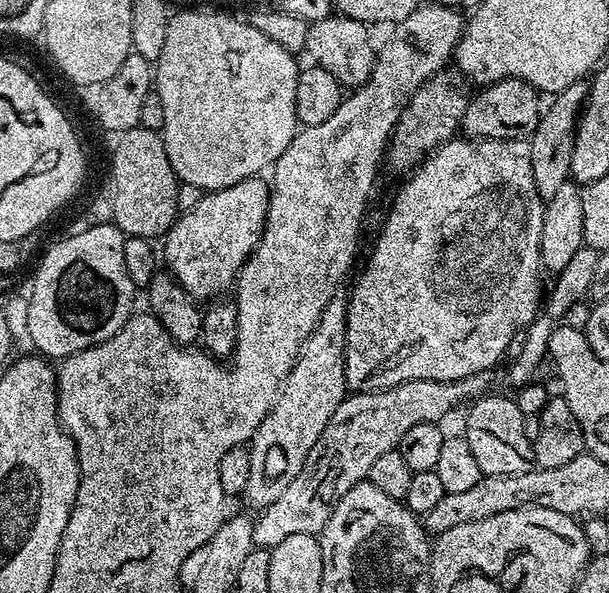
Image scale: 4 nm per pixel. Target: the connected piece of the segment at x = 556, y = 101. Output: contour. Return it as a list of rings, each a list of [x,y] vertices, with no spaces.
[[[581,80],[570,84],[560,94],[551,99],[552,102],[543,107],[538,124],[532,137],[527,139],[530,148],[530,172],[534,176],[534,188],[538,188],[538,196],[547,200],[556,195],[558,188],[570,180],[570,156],[574,156],[574,136],[576,123],[580,121],[580,111],[584,101],[588,99],[588,82]]]

